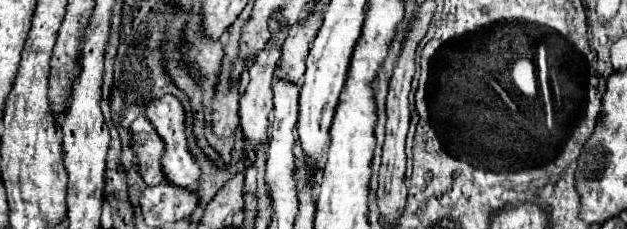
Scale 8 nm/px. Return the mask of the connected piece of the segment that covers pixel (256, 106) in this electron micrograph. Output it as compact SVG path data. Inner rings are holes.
M274 17L274 21L270 21L270 41L266 43L266 49L262 49L262 53L258 53L256 61L250 67L250 83L246 87L246 91L242 93L240 99L240 127L244 131L246 137L246 155L254 157L254 149L260 143L266 143L268 139L268 113L272 111L272 79L274 79L274 69L278 67L278 57L282 57L282 41L288 35L286 25L282 25L282 21L278 21Z

